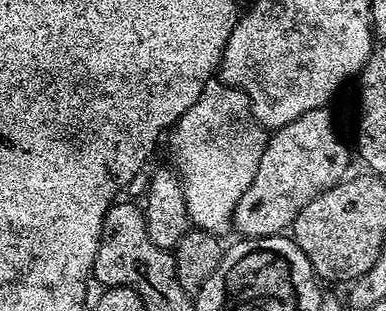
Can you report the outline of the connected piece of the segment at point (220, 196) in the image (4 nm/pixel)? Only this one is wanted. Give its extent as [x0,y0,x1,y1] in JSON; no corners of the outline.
[169,81,269,233]

